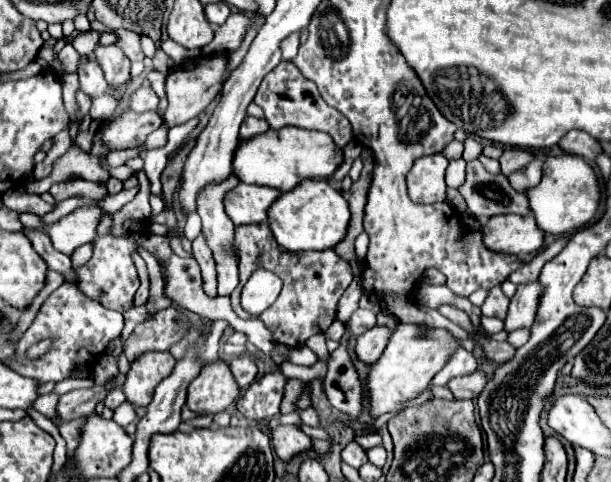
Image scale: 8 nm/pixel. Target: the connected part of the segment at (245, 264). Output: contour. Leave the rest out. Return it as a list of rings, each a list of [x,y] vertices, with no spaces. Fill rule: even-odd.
[[[248,224],[236,228],[236,246],[240,250],[240,284],[232,292],[232,308],[240,318],[250,318],[250,314],[240,306],[240,292],[250,274],[256,268],[266,268],[282,278],[284,286],[278,300],[260,314],[264,326],[272,332],[276,344],[290,348],[304,346],[306,340],[314,334],[324,334],[330,324],[336,320],[336,306],[344,290],[352,282],[352,270],[346,260],[342,260],[334,250],[332,252],[286,252],[274,240],[274,234],[268,224]]]

